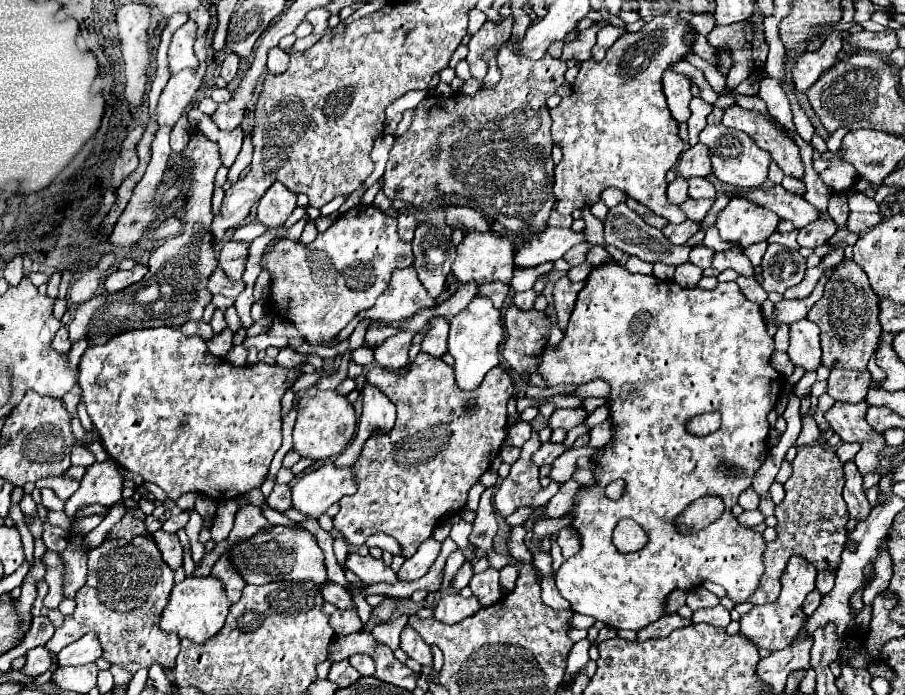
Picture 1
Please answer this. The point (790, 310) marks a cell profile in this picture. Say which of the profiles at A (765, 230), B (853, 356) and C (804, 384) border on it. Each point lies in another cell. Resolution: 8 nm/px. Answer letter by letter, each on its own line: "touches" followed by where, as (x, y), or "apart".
A: apart
B: touches (823, 292)
C: apart

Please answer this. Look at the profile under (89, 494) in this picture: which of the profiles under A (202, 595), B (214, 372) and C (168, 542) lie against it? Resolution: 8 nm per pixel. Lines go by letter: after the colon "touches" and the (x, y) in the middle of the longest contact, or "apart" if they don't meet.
A: apart
B: touches (114, 461)
C: apart

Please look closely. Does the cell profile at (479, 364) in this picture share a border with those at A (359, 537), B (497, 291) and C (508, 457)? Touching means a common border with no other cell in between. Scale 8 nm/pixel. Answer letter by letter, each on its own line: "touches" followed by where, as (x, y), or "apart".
A: touches (475, 387)
B: touches (491, 300)
C: apart

